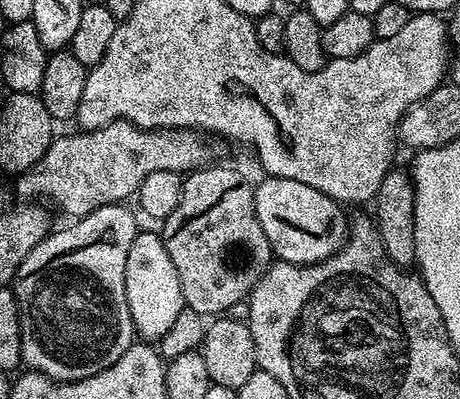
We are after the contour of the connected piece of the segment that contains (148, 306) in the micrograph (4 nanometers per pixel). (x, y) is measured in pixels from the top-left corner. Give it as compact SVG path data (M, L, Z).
M138 230L135 241L131 241L131 253L127 253L125 284L134 332L142 340L160 341L163 333L171 329L175 317L179 317L185 302L183 293L179 289L179 273L175 273L175 264L172 263L165 242L156 230Z

